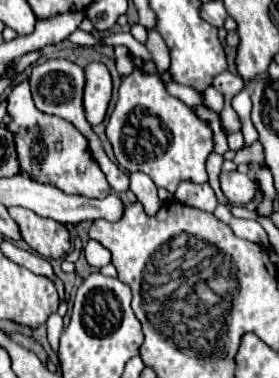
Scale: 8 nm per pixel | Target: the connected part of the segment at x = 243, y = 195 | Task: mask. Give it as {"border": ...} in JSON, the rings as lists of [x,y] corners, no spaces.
{"border":[[[221,172],[221,190],[227,196],[229,202],[233,204],[247,204],[257,196],[257,186],[251,180],[251,176],[241,174],[241,172]]]}

